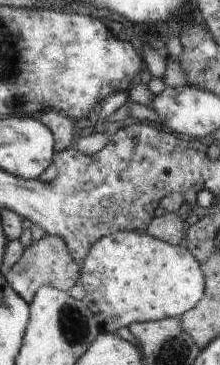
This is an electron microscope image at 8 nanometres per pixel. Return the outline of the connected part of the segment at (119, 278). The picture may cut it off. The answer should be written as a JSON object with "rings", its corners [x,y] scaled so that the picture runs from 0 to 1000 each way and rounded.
{"rings":[[[541,633],[464,652],[423,674],[418,690],[373,721],[368,778],[391,792],[382,825],[418,841],[441,863],[464,904],[541,910],[568,893],[591,896],[618,885],[723,879],[741,871],[809,868],[850,858],[905,833],[927,800],[927,751],[909,721],[836,666],[795,674],[673,638],[623,633]]]}

